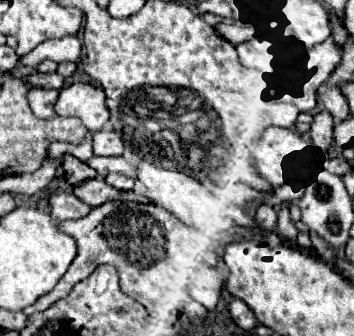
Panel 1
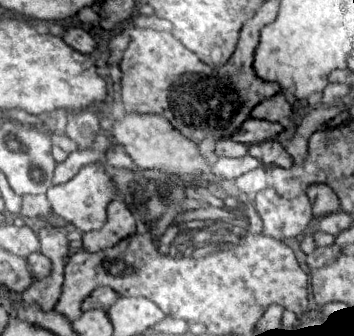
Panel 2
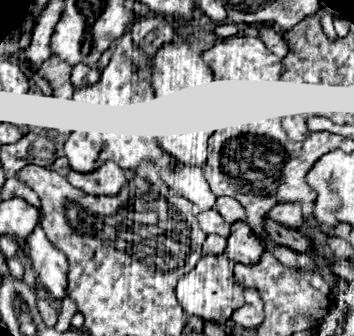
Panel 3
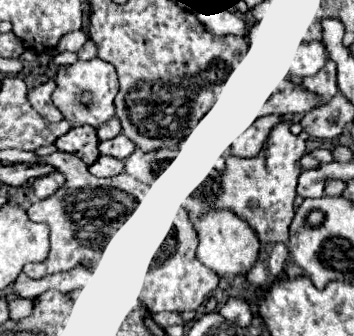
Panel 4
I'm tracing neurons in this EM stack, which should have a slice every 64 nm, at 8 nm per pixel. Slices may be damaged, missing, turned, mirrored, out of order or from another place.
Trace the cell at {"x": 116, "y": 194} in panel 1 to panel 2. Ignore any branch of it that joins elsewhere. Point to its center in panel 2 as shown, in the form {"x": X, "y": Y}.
{"x": 253, "y": 131}

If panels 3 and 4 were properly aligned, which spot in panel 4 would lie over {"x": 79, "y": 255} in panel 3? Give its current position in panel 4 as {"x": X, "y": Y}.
{"x": 205, "y": 45}

